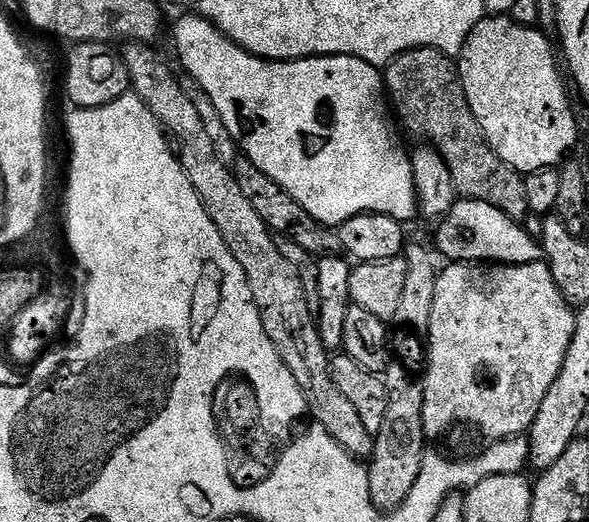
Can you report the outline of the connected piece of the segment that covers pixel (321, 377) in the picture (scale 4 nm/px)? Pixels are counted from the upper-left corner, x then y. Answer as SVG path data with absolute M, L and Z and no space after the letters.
M131 42L124 48L127 49L122 49L121 55L129 70L134 95L143 99L147 109L155 115L155 119L163 125L169 133L170 139L177 145L179 164L185 170L193 190L201 198L209 218L213 218L213 226L217 226L225 246L229 246L229 254L233 254L233 258L237 258L241 270L245 270L245 278L249 282L249 290L253 294L253 302L261 314L261 326L265 326L265 334L269 334L269 342L273 342L281 362L285 362L285 366L289 366L289 374L293 374L293 378L297 378L297 386L301 386L301 394L305 394L308 415L323 426L326 432L351 456L358 460L370 459L372 453L375 452L375 439L365 429L365 424L361 421L360 414L354 409L353 402L342 395L341 390L337 390L337 384L333 382L331 356L321 342L317 316L313 311L313 306L307 300L305 286L301 282L301 274L296 270L295 264L289 262L289 258L285 258L285 254L281 254L281 250L277 250L275 236L265 226L265 222L261 222L257 210L253 210L253 205L245 199L241 186L237 186L234 171L225 162L221 162L221 158L217 158L217 149L214 148L213 142L209 139L209 133L201 123L201 114L197 114L197 106L193 106L189 94L185 94L180 77L177 78L171 73L170 66L154 52L156 50L154 47Z

